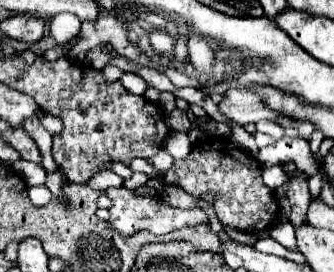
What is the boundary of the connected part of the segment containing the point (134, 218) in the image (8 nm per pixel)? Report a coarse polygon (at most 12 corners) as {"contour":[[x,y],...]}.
{"contour":[[109,188],[109,224],[121,236],[155,236],[209,222],[199,206]]}

